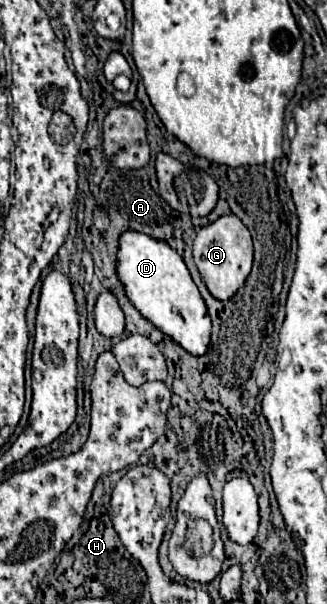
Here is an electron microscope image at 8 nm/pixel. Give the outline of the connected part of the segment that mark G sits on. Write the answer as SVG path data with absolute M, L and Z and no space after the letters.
M224 215L202 227L194 239L194 261L202 281L216 299L230 299L246 281L252 269L252 237L236 215Z

